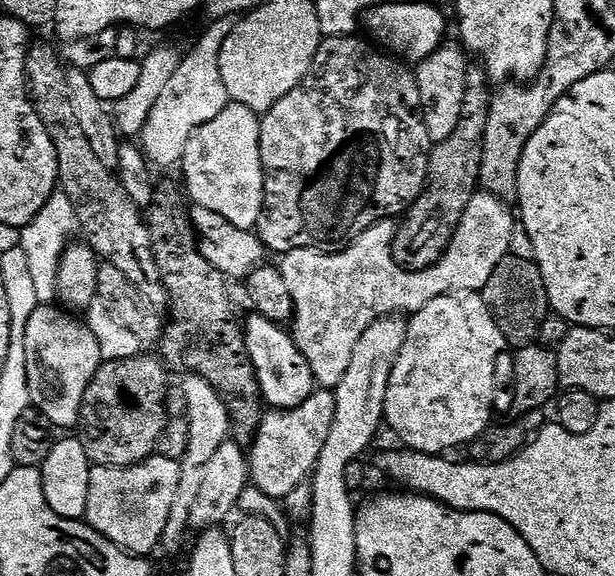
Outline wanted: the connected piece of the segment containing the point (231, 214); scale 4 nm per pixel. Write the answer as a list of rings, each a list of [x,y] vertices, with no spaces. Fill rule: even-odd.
[[[231,102],[221,110],[212,121],[194,132],[185,146],[181,161],[183,176],[187,179],[185,192],[198,207],[213,210],[213,214],[221,214],[221,218],[229,218],[233,226],[254,229],[263,217],[263,163],[261,162],[261,126],[260,113],[254,112],[249,106]]]

